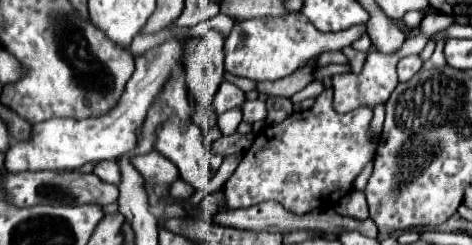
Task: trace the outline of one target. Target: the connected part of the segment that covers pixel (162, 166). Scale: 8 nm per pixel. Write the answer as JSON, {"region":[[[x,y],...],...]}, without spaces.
{"region":[[[155,149],[149,151],[147,155],[133,157],[133,165],[137,167],[137,171],[145,177],[145,183],[149,185],[167,187],[179,179],[179,169]]]}

